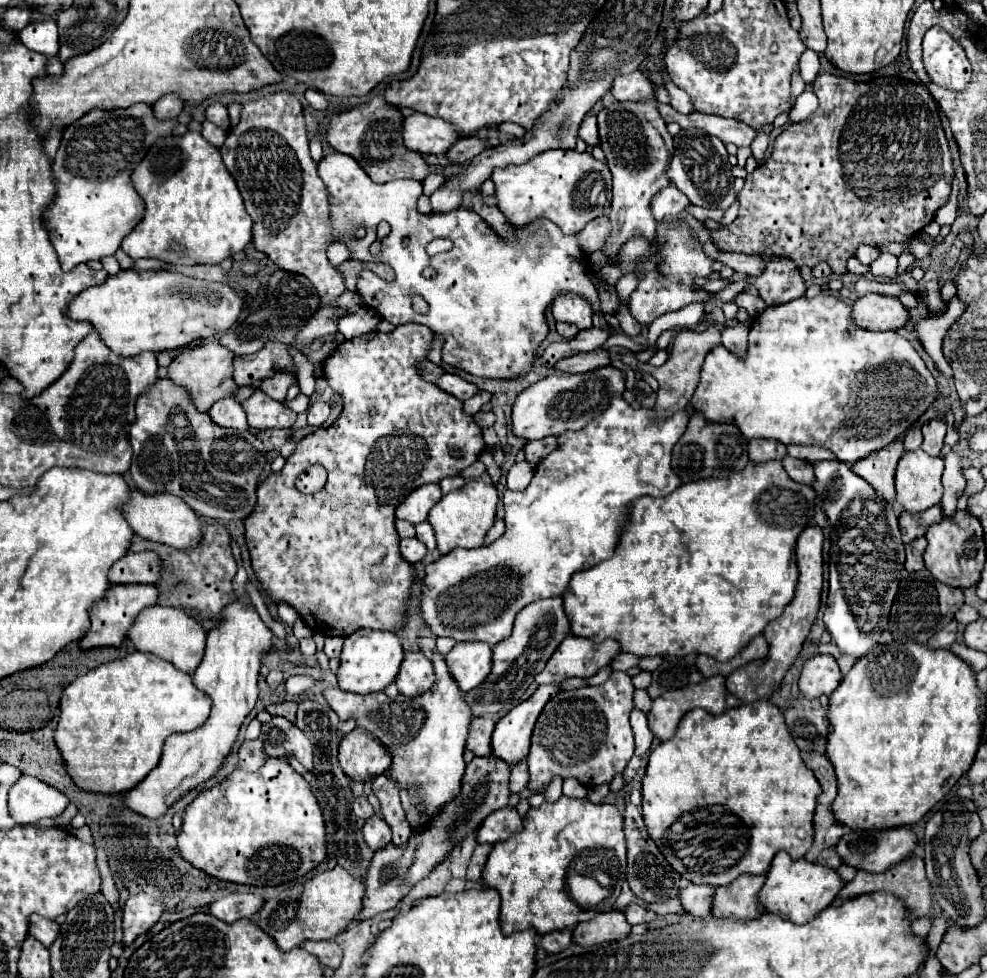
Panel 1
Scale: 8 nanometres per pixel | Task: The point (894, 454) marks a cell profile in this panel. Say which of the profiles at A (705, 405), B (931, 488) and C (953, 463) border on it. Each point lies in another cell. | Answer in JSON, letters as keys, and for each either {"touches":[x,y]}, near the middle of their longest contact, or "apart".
{"A":{"touches":[874,451]},"B":{"touches":[894,478]},"C":"apart"}

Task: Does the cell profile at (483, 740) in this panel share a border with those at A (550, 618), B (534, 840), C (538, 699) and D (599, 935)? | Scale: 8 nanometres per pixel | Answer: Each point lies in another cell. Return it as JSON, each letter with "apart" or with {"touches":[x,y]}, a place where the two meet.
{"A":{"touches":[481,716]},"B":"apart","C":{"touches":[491,738]},"D":"apart"}

